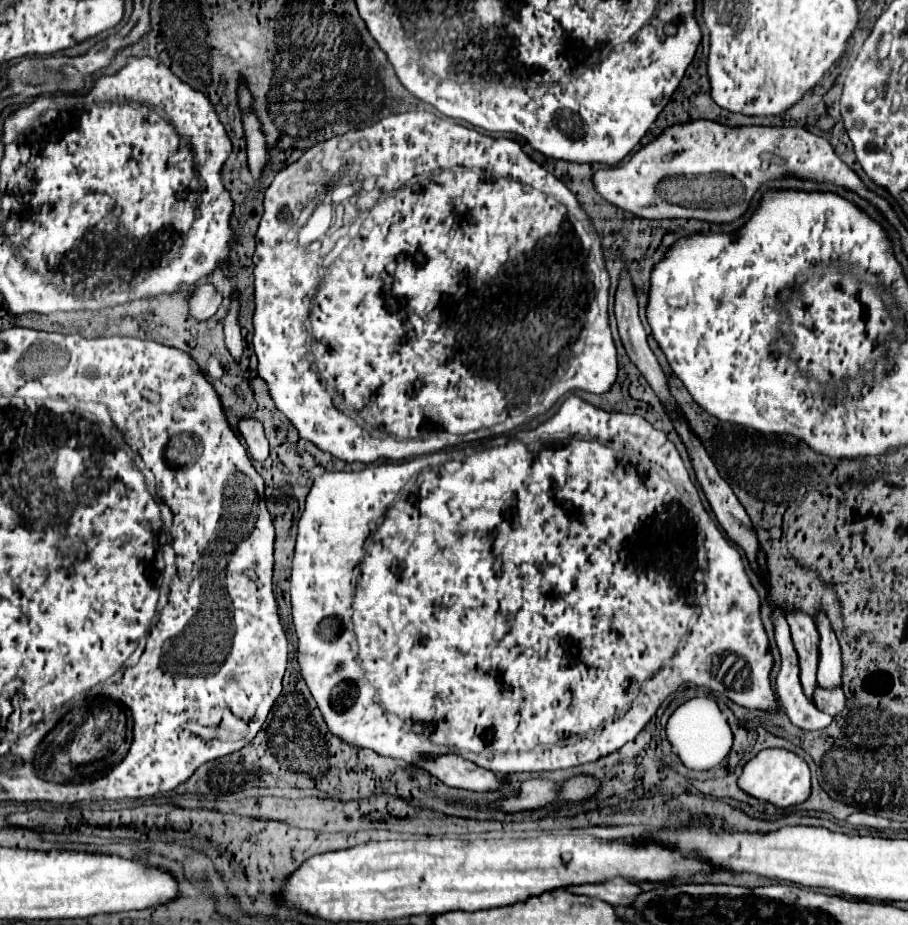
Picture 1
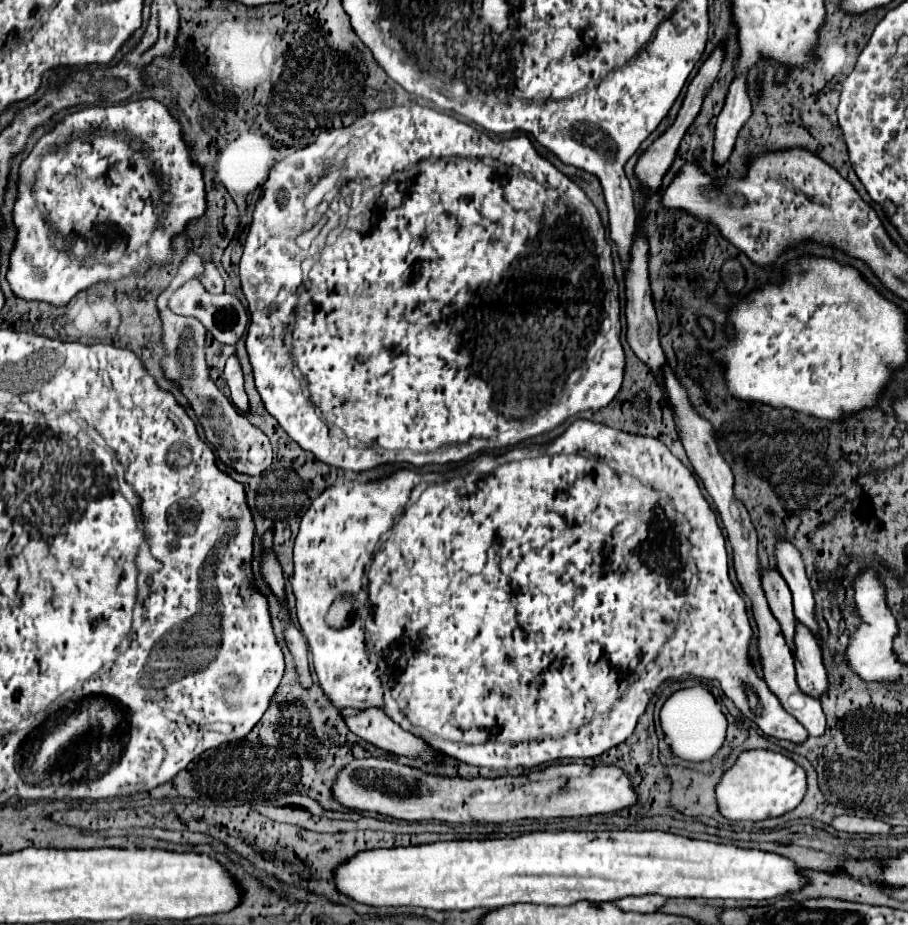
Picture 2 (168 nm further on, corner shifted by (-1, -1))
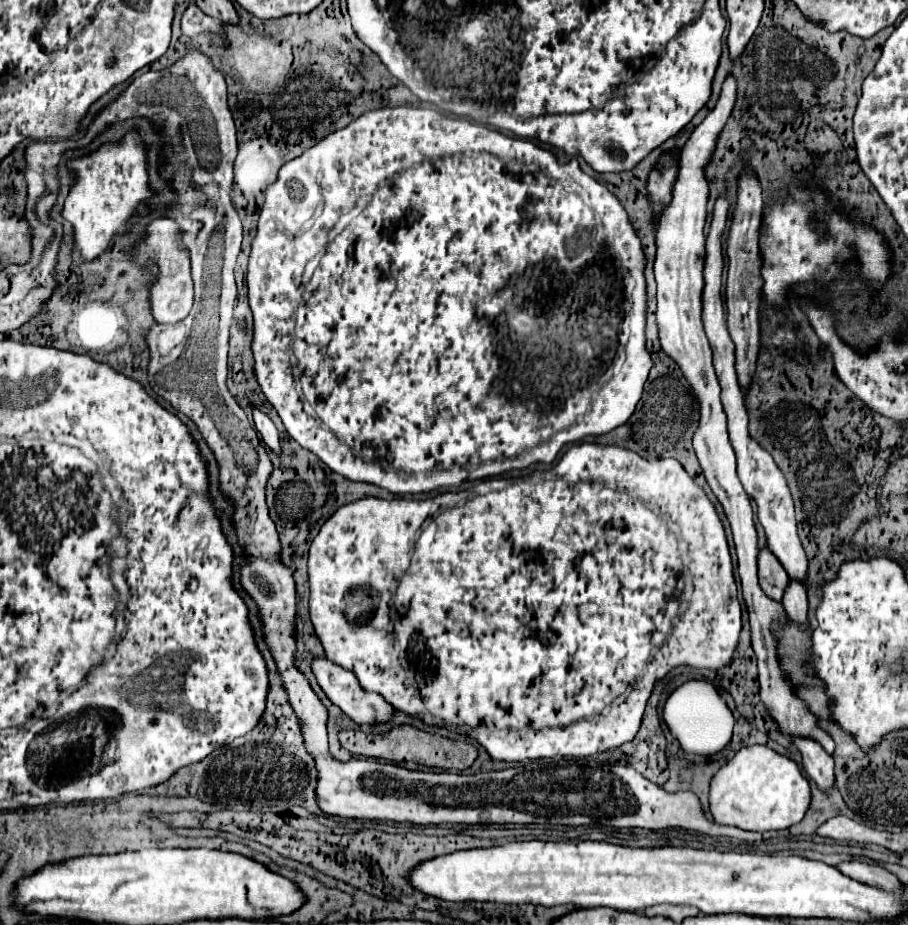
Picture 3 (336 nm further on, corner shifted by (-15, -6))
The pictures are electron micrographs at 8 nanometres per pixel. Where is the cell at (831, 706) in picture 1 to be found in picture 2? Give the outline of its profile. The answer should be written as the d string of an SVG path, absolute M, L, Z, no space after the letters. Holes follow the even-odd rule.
M797 624L797 654L795 654L795 668L797 668L797 684L799 688L813 698L821 698L821 694L829 688L827 670L823 666L821 650L817 642L813 642L809 630Z

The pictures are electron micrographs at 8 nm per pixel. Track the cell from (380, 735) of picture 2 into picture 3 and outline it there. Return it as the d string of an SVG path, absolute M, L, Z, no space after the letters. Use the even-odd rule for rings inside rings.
M315 657L311 661L311 671L319 683L319 687L325 691L325 695L331 699L333 705L337 705L345 715L349 715L355 723L359 725L377 725L377 723L387 723L391 719L393 707L379 695L379 693L369 693L363 691L363 687L359 685L359 679L355 677L355 673L339 667L337 663L329 661L327 657Z

